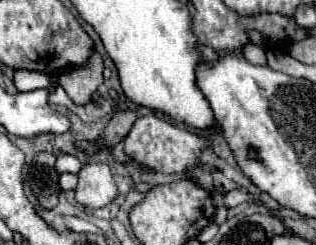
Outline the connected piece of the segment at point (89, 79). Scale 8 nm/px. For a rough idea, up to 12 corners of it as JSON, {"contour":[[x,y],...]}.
{"contour":[[99,53],[85,67],[59,75],[75,105],[87,105],[103,83]]}

